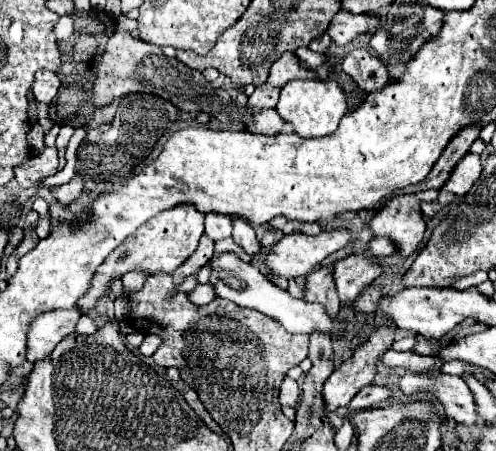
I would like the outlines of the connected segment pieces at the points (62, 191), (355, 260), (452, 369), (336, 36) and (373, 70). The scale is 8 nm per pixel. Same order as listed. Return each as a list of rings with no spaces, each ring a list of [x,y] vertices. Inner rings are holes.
[[[76,174],[68,184],[62,184],[62,186],[52,188],[52,196],[54,196],[60,204],[68,206],[68,204],[72,204],[84,190],[86,190],[86,188],[84,188],[84,180],[82,180],[80,174]]]
[[[346,256],[334,264],[334,280],[342,306],[356,300],[366,284],[372,284],[384,270],[384,264],[370,256]]]
[[[452,362],[452,364],[444,364],[442,374],[454,374],[454,376],[464,376],[464,374],[474,374],[476,370],[470,366],[470,364],[464,364],[464,362]]]
[[[340,8],[340,12],[332,18],[330,26],[328,26],[328,34],[332,38],[332,42],[336,46],[346,46],[350,44],[358,34],[364,32],[374,32],[380,24],[380,18],[374,16],[366,16],[366,14],[352,14],[346,8]]]
[[[350,50],[342,60],[342,70],[352,76],[364,92],[376,92],[388,84],[386,66],[370,50]]]

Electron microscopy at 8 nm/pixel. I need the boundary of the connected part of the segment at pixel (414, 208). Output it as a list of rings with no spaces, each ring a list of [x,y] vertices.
[[[424,190],[416,194],[396,196],[372,218],[370,230],[374,236],[388,236],[394,240],[398,254],[410,256],[422,242],[426,222],[420,204],[438,200],[440,190]]]

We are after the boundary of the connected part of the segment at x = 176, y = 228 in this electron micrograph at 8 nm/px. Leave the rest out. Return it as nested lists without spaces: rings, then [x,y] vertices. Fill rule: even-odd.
[[[192,204],[174,206],[166,212],[160,212],[154,218],[146,220],[132,236],[128,236],[114,252],[110,252],[106,256],[106,260],[100,264],[100,268],[92,276],[88,292],[78,300],[76,308],[80,312],[94,310],[98,300],[112,288],[112,280],[122,278],[126,272],[138,270],[138,272],[144,272],[144,274],[150,274],[150,276],[160,274],[160,272],[164,272],[164,274],[174,272],[196,250],[198,240],[204,234],[202,220],[204,220],[204,214],[198,212]]]

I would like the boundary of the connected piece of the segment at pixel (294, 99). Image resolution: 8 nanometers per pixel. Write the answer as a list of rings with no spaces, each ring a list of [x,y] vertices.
[[[292,80],[282,88],[276,112],[284,122],[292,124],[296,134],[318,138],[332,134],[338,128],[338,122],[348,112],[348,106],[344,92],[332,80]]]

